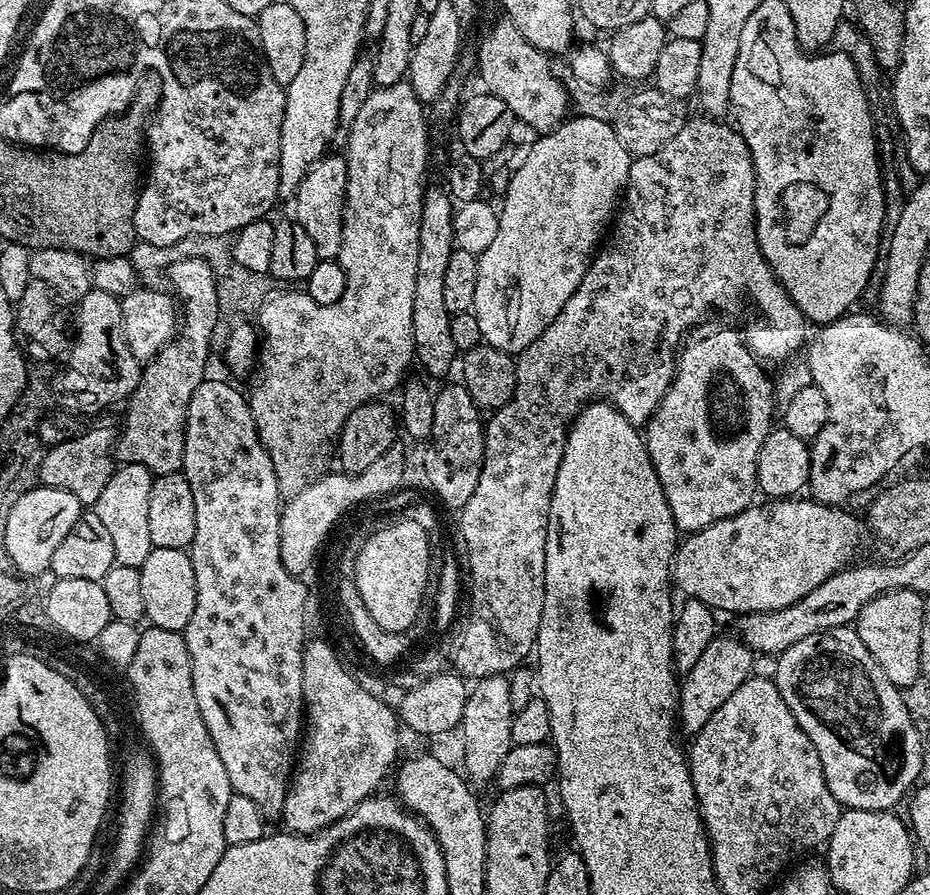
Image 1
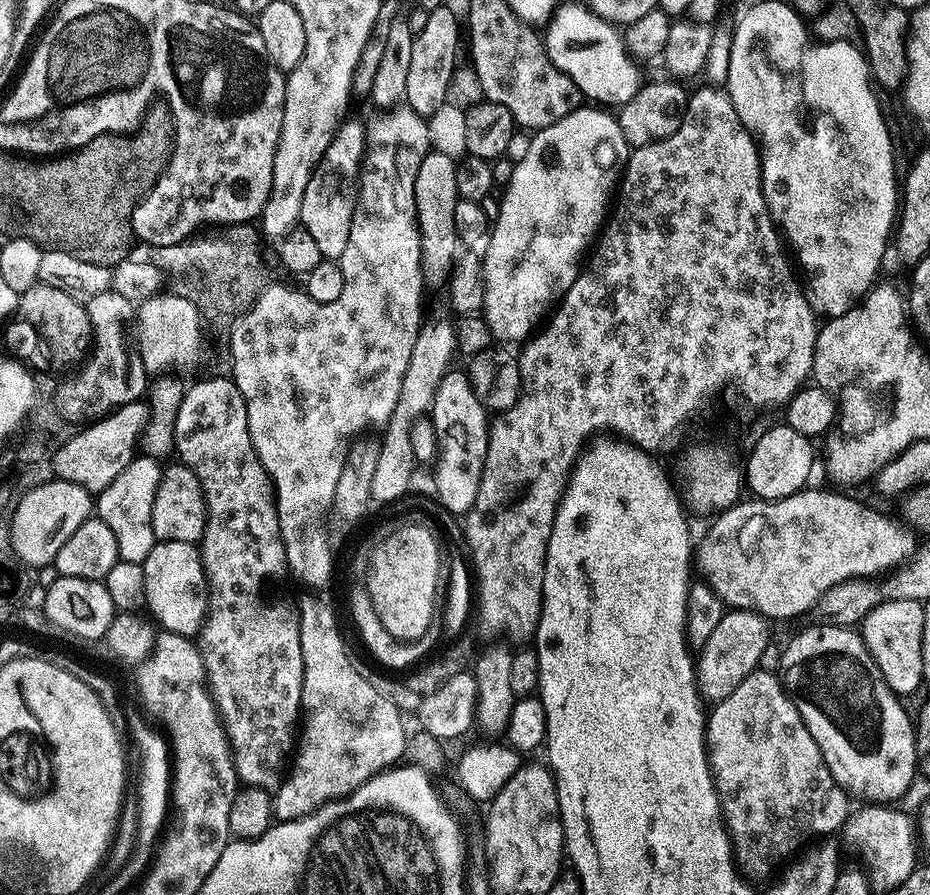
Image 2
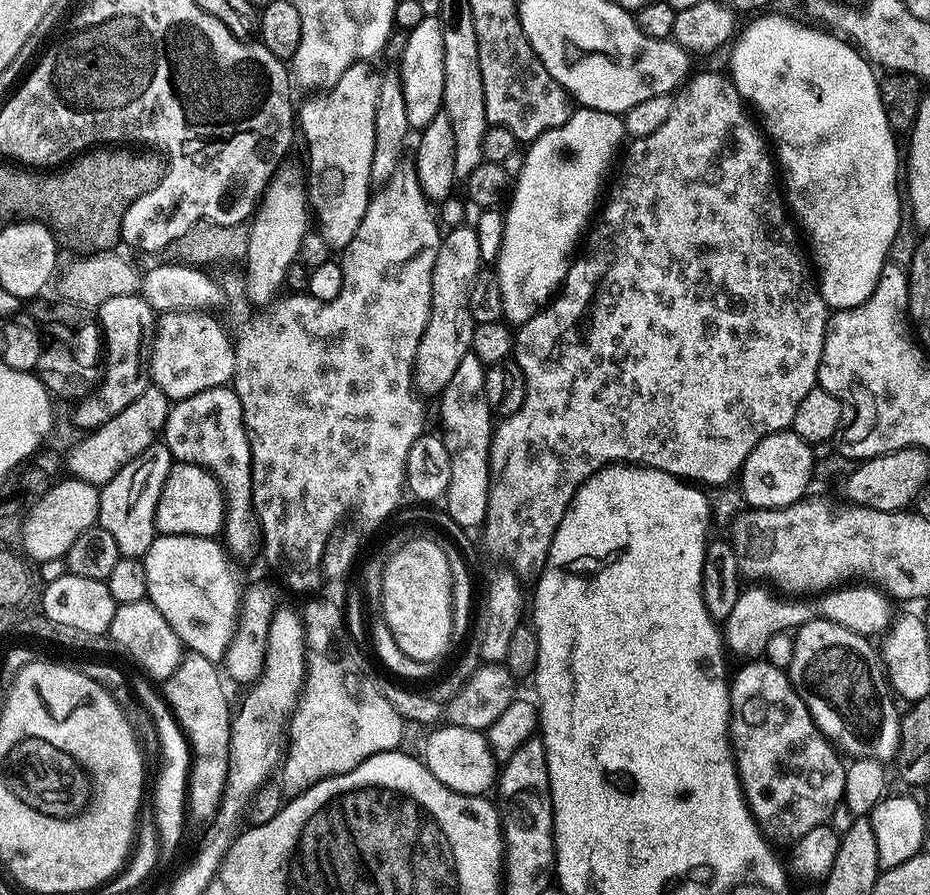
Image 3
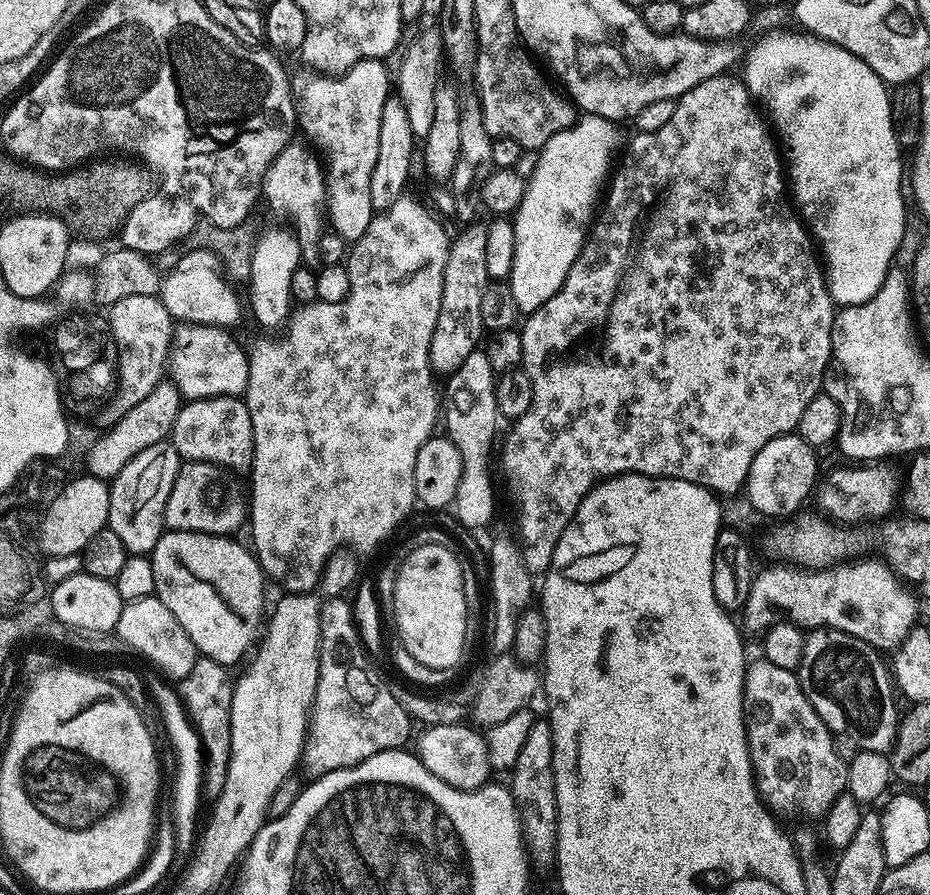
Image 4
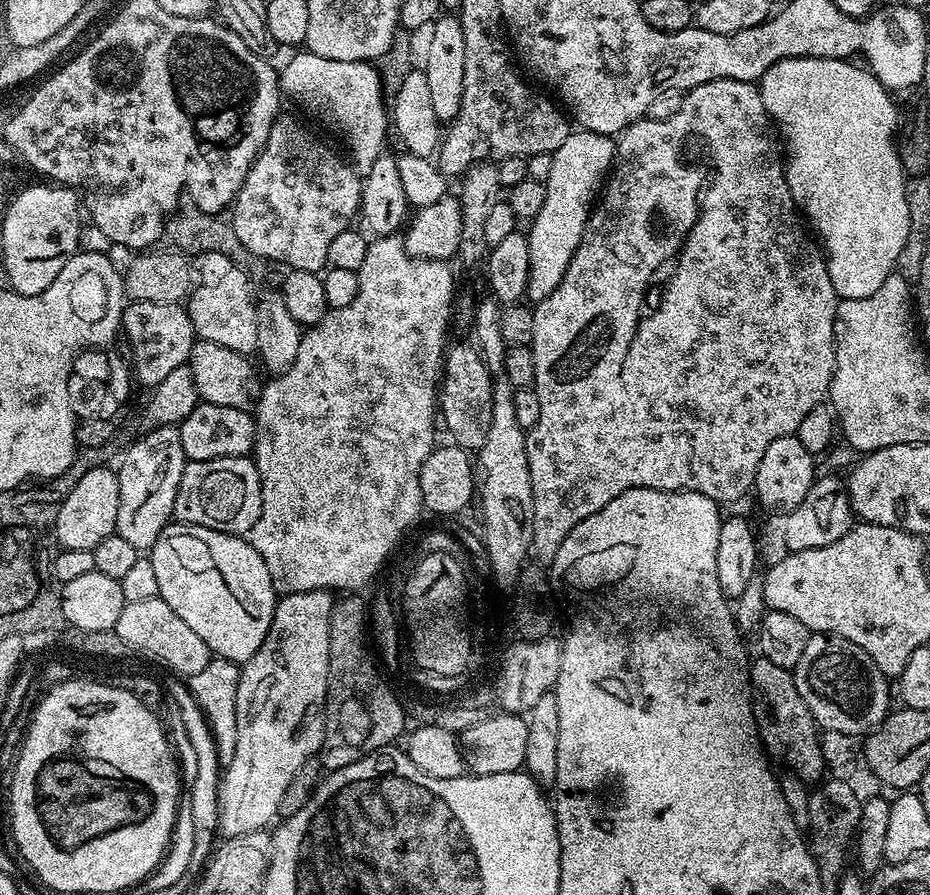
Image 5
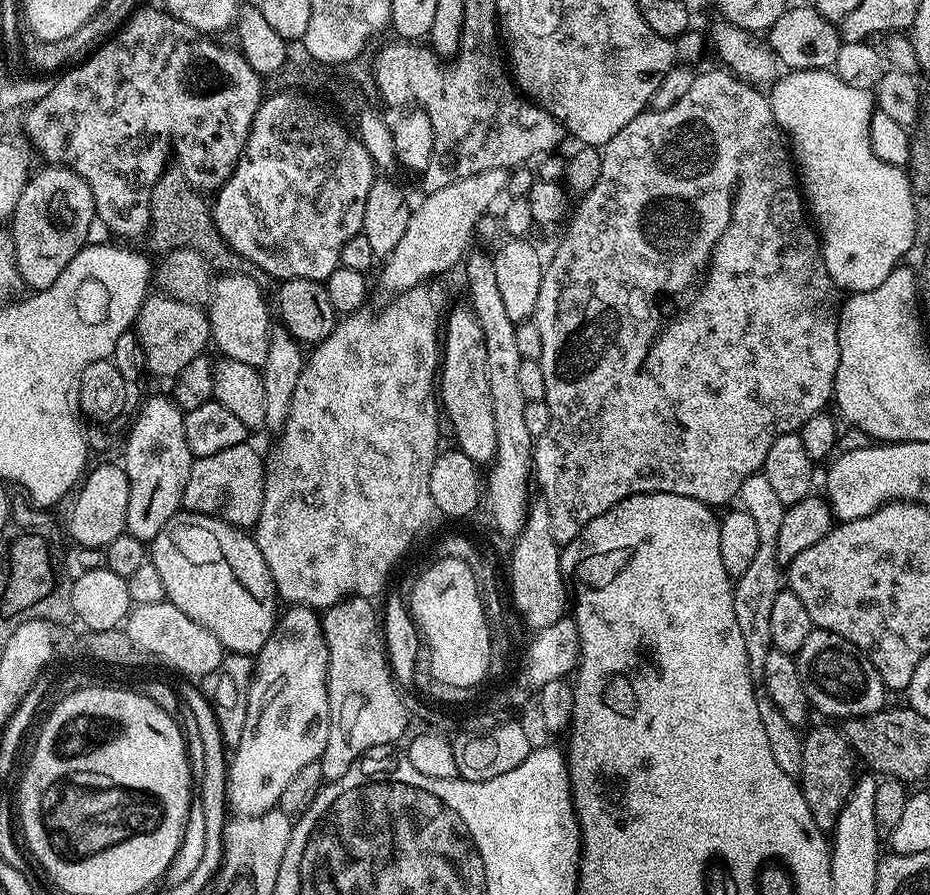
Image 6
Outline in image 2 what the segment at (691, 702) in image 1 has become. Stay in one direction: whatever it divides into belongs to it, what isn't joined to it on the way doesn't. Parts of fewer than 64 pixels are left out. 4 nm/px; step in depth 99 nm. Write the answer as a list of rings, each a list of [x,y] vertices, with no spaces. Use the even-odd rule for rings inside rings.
[[[741,608],[725,611],[722,622],[718,622],[718,627],[710,633],[710,638],[706,638],[706,642],[698,648],[696,680],[705,701],[715,702],[726,698],[734,691],[734,686],[742,682],[742,678],[759,669],[762,650],[770,642],[768,627],[769,621],[757,612]]]

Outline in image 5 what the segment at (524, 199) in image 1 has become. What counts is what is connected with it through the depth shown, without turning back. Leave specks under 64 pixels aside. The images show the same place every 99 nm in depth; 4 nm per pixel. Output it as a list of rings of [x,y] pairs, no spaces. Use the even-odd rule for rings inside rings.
[[[573,130],[558,146],[558,150],[552,153],[550,162],[550,178],[544,181],[546,190],[546,202],[542,202],[542,210],[530,222],[532,229],[527,229],[528,249],[530,250],[530,274],[528,275],[527,299],[532,302],[545,300],[549,294],[556,289],[558,282],[566,274],[566,266],[570,266],[570,258],[578,250],[582,242],[582,234],[588,225],[588,217],[597,203],[602,192],[602,185],[609,175],[610,169],[616,159],[616,140],[610,136],[603,136],[597,132],[587,130]]]

